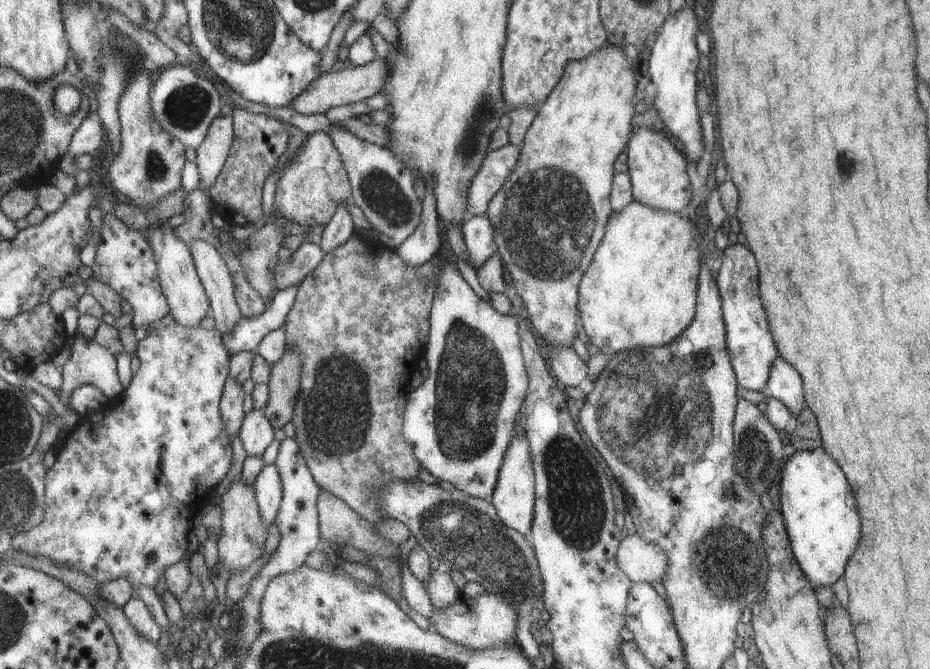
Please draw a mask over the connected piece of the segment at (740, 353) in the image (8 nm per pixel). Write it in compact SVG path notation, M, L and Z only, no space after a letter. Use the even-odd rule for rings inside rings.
M739 243L727 245L722 251L717 272L718 292L722 296L723 320L726 322L727 352L734 365L738 383L745 390L760 391L769 378L770 368L778 358L777 345L770 332L766 311L759 296L757 264L753 254Z

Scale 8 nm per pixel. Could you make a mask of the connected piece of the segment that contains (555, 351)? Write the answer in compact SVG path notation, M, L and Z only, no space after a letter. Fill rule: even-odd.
M547 345L551 372L564 387L575 387L586 378L586 362L581 360L572 347Z

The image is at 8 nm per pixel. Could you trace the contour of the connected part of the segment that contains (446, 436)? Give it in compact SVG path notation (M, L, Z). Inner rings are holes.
M443 260L440 261L440 268L438 269L438 273L434 278L436 280L436 284L434 285L434 293L432 296L432 305L430 308L430 317L429 317L429 330L428 330L428 339L424 348L424 354L422 358L422 366L426 370L425 378L423 382L415 388L411 389L411 392L408 393L408 397L406 400L406 408L403 415L403 424L402 424L402 436L406 439L406 443L410 445L410 447L414 451L415 458L419 461L419 464L422 468L425 468L429 474L432 474L438 481L447 481L451 483L455 489L458 491L467 493L469 496L482 498L482 499L489 499L489 497L494 492L494 488L496 483L498 482L498 470L499 467L502 466L502 460L504 458L504 452L509 448L511 444L511 440L513 440L513 426L515 426L515 416L517 416L517 412L519 412L519 404L524 402L523 396L526 396L525 390L527 390L527 385L529 383L529 377L527 376L526 369L525 369L525 361L522 359L522 352L519 352L519 337L518 337L518 318L514 315L515 311L510 311L507 314L499 314L499 312L495 312L493 308L491 308L491 304L485 302L485 300L481 300L465 282L463 282L463 278L459 276L459 271L456 269L455 264L446 264Z

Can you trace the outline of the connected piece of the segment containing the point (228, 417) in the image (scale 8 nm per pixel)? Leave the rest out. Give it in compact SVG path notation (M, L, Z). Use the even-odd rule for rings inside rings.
M228 374L222 388L221 417L225 422L226 433L231 437L231 440L233 434L239 431L242 424L245 408L241 408L241 402L243 402L244 395L242 384Z

